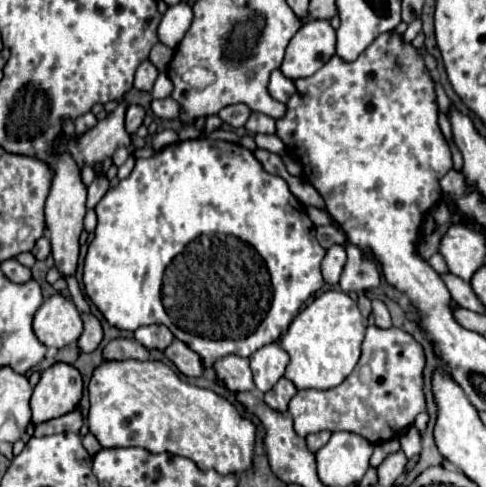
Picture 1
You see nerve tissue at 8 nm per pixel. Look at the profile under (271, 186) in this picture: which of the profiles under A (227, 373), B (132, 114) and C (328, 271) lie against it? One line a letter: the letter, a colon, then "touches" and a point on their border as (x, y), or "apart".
A: touches (226, 356)
B: apart
C: touches (320, 267)

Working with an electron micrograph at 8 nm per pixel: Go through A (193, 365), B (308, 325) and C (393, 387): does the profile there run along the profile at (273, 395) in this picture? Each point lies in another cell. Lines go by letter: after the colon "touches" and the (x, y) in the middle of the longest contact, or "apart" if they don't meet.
A: apart
B: touches (290, 381)
C: touches (289, 400)

